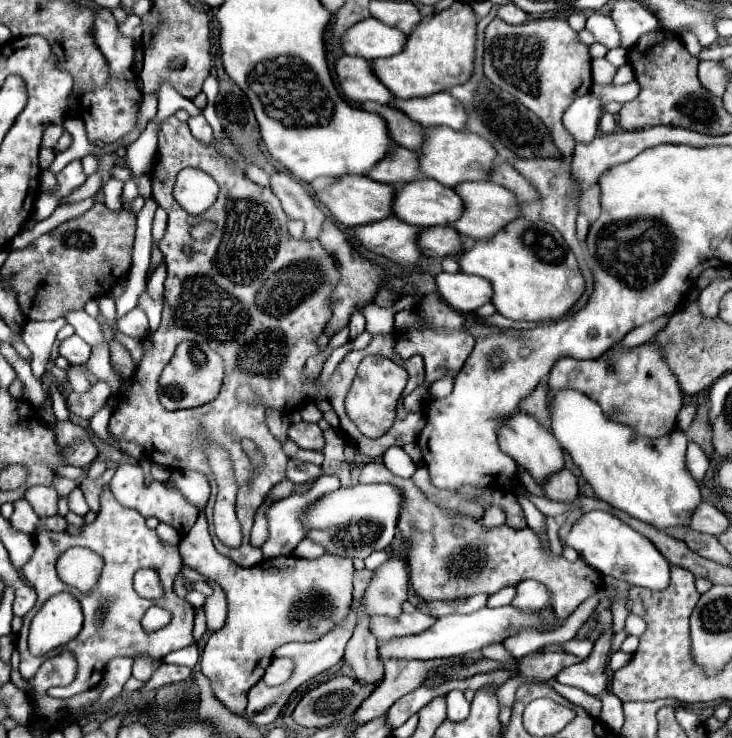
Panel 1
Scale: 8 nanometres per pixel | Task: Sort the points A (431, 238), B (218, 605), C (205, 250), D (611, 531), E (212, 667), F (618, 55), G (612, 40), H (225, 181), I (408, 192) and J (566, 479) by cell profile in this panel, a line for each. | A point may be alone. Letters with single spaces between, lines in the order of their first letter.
A
B
C H
D
E
F
G
I
J

